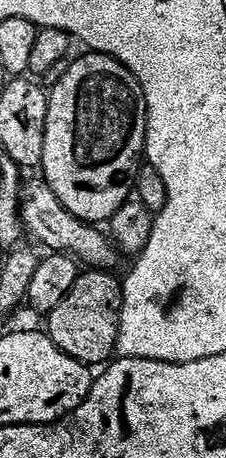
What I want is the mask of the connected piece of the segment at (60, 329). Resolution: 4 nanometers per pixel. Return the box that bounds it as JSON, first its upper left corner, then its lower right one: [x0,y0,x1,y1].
[45,270,121,366]

